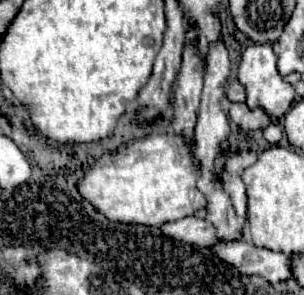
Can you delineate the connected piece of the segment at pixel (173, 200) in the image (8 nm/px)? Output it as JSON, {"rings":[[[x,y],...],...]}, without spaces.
{"rings":[[[174,133],[152,135],[104,153],[78,181],[80,195],[102,215],[116,223],[162,225],[204,209],[204,195],[196,189],[198,165],[182,137]]]}

